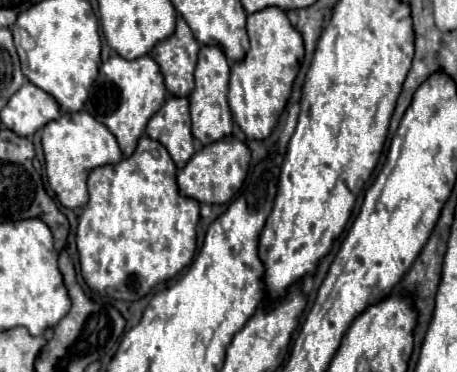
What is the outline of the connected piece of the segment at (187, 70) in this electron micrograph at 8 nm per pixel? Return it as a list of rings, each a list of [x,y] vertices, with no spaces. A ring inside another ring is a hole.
[[[177,16],[175,32],[149,52],[149,56],[159,64],[165,76],[165,86],[169,94],[173,96],[191,94],[195,86],[193,70],[197,64],[197,52],[199,52],[199,42],[195,42],[195,36],[191,34],[187,22],[183,22],[183,18]]]

